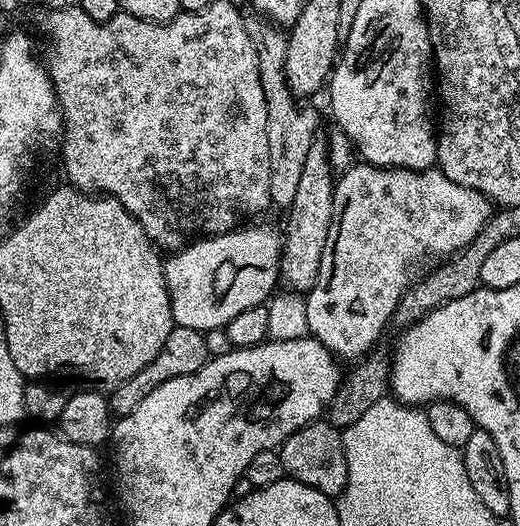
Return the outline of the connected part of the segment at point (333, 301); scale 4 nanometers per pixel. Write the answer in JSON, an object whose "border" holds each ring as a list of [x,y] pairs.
{"border":[[[361,160],[340,171],[333,188],[333,219],[319,276],[305,299],[309,334],[341,360],[357,360],[370,353],[411,285],[409,269],[424,258],[441,260],[456,254],[460,247],[475,240],[490,213],[488,198],[463,184],[455,184],[440,168],[404,170],[398,166],[372,166]]]}

